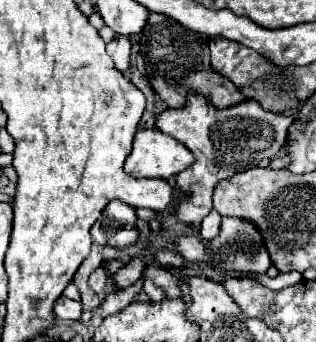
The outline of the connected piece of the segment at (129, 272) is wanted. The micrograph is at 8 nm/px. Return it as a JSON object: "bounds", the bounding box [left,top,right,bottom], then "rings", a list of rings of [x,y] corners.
{"bounds":[111,257,145,289],"rings":[[[133,257],[127,265],[123,265],[121,269],[117,269],[111,275],[111,281],[119,287],[119,289],[127,289],[131,285],[135,285],[141,277],[141,269],[145,265],[145,257]]]}

